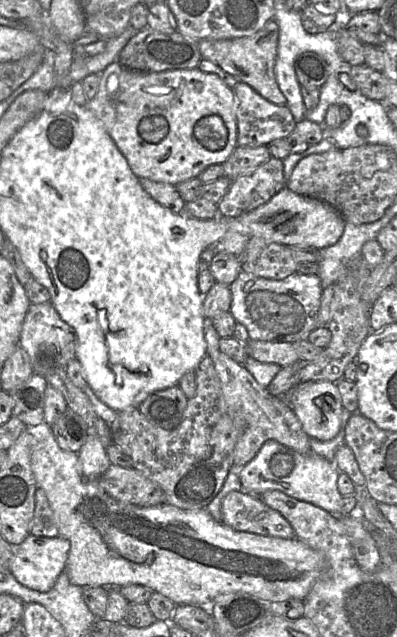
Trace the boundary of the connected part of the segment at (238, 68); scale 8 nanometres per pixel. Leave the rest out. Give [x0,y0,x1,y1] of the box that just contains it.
[198,20,287,105]

